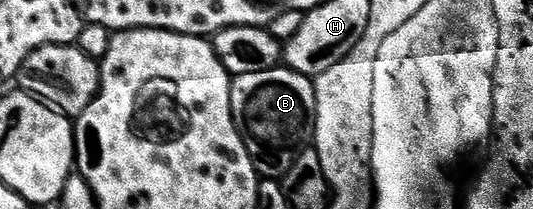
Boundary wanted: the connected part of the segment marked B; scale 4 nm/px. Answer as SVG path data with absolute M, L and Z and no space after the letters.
M282 64L268 72L233 75L230 95L234 123L246 141L250 157L258 161L258 172L263 179L283 178L290 163L311 145L318 111L314 81Z

